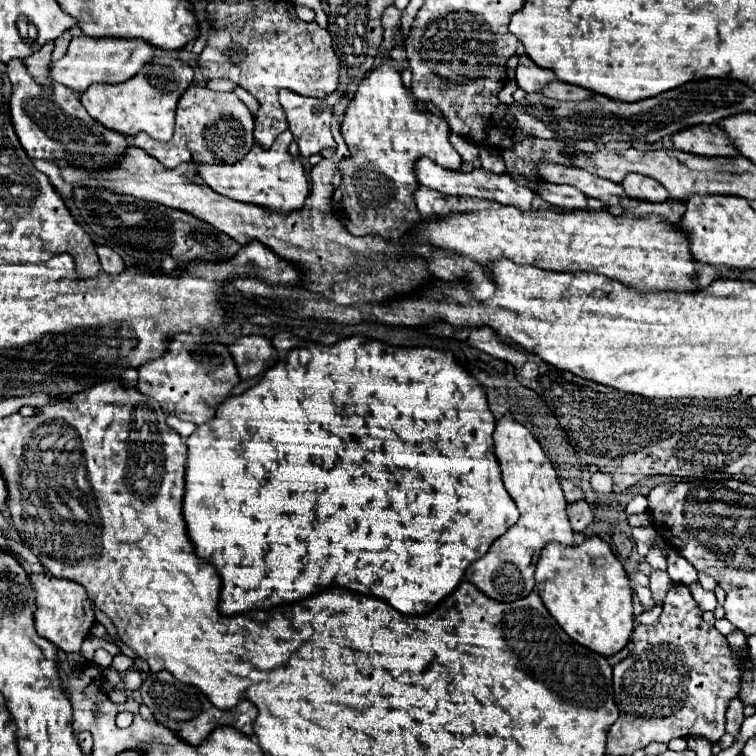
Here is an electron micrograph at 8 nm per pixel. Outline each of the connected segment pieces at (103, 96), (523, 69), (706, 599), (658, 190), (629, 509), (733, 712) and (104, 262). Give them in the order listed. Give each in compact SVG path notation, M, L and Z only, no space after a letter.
M135 75L129 81L117 85L105 85L105 83L91 85L81 95L81 103L97 123L101 123L111 131L123 133L125 137L135 137L137 133L143 131L157 141L169 141L173 137L173 127L175 127L175 107L181 93L187 87L189 87L187 81L179 81L175 91L161 93L161 89L153 89L153 85L149 85L147 77Z
M519 43L517 47L517 57L519 57L519 63L517 63L517 69L515 69L515 81L517 85L527 91L527 93L535 93L535 91L541 91L543 85L547 85L549 81L553 81L556 77L553 77L553 71L547 71L547 69L541 69L537 67L525 53L523 45Z
M699 583L689 585L689 589L693 593L693 599L701 607L701 611L713 611L717 607L717 599L715 599L715 593L713 591L705 591Z
M629 173L621 185L629 193L629 197L639 199L639 201L659 203L659 201L665 201L669 197L667 189L661 183L653 181L651 177L639 175L639 173Z
M635 495L627 505L625 505L625 513L627 515L635 515L635 513L645 513L647 511L647 499L643 495Z
M733 699L733 701L729 703L729 709L727 709L727 725L725 725L727 733L737 735L743 719L745 719L745 717L743 717L743 703L741 703L739 699Z
M99 245L97 247L97 255L99 255L99 261L101 261L101 269L105 271L105 273L109 273L109 275L117 275L117 273L121 273L123 269L125 269L125 265L123 265L123 259L115 253L115 251L111 251L109 247L105 247L105 245Z

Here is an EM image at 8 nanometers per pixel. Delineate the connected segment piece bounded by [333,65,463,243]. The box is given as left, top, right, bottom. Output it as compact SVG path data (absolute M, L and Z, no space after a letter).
M381 65L373 69L359 85L357 95L351 99L341 135L351 151L351 159L339 163L343 183L333 195L335 213L353 235L379 235L385 241L397 241L407 235L413 225L421 223L415 207L413 193L419 187L415 175L415 161L429 157L445 169L459 171L461 155L449 143L449 125L445 119L417 109L411 93L403 87L401 75Z

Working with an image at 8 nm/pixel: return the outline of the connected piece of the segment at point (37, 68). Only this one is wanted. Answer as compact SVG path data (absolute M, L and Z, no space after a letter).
M53 43L49 45L43 45L43 49L39 49L37 53L29 55L27 61L25 61L25 67L31 75L31 79L35 79L37 85L43 85L43 89L51 87L49 85L49 63L51 63L51 53L53 53Z

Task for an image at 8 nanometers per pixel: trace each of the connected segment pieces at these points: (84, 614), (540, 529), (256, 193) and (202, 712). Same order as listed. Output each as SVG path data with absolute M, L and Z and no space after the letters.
M49 573L31 575L31 585L35 591L35 605L37 605L33 613L37 633L43 639L51 641L53 645L59 645L59 649L65 653L81 651L81 643L89 635L91 625L95 623L95 615L85 589L79 583L73 583L69 579L57 579Z
M505 417L497 421L493 441L495 457L501 465L503 485L513 497L513 501L519 505L521 517L513 529L509 529L491 545L485 557L469 565L469 569L465 571L465 581L473 583L481 593L499 603L511 603L527 597L535 587L533 573L541 549L551 541L561 545L573 545L573 529L565 513L567 501L563 497L557 471L543 453L537 439L529 433L529 429L519 425L511 417Z
M287 129L276 138L271 149L265 151L255 145L247 153L245 161L239 161L237 165L197 165L199 175L213 191L217 191L223 197L241 203L259 205L263 209L287 215L291 211L301 209L309 195L309 183L301 161L289 155L289 145L292 141L292 133Z
M159 671L159 673L149 673L147 679L141 685L141 695L143 695L143 703L151 709L153 717L167 725L171 731L175 731L181 739L185 737L185 741L189 745L199 745L205 735L209 735L215 727L219 725L229 725L239 729L245 735L253 735L253 721L257 717L257 709L251 701L241 701L237 707L223 711L217 709L215 705L211 705L211 701L197 689L191 685L185 685L181 681L177 681L169 671Z

